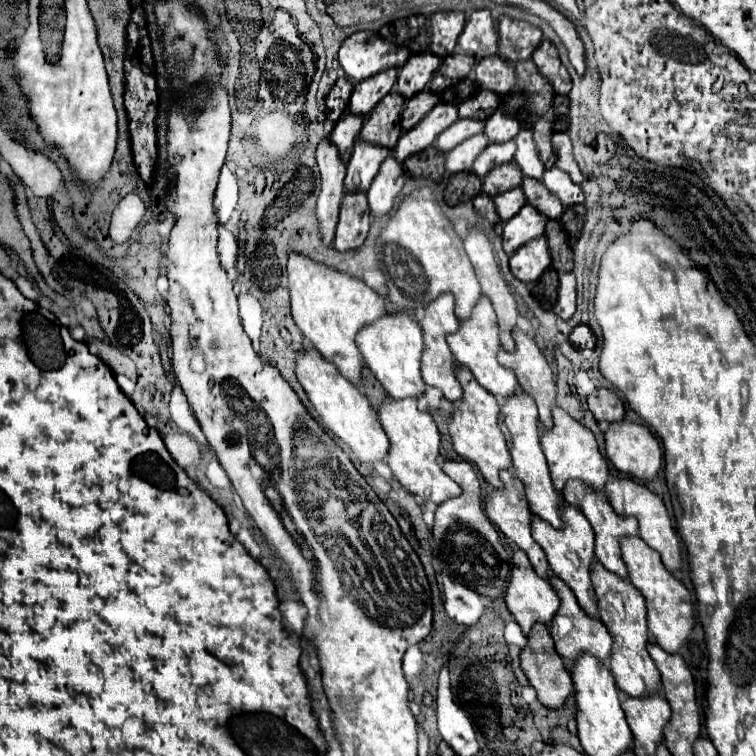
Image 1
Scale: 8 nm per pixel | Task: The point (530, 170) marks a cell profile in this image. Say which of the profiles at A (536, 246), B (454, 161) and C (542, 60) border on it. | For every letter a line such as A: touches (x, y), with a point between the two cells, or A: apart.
A: apart
B: apart
C: apart

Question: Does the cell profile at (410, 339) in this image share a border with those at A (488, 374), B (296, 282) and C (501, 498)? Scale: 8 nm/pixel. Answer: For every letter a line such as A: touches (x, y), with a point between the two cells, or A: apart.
A: apart
B: touches (357, 335)
C: apart

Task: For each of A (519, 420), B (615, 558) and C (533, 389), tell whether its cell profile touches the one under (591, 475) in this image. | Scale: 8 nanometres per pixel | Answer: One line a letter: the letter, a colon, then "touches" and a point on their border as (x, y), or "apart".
A: touches (548, 467)
B: touches (584, 485)
C: touches (552, 413)

